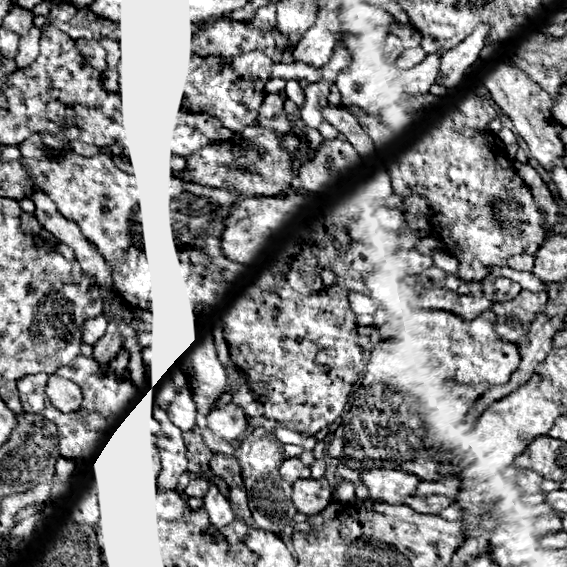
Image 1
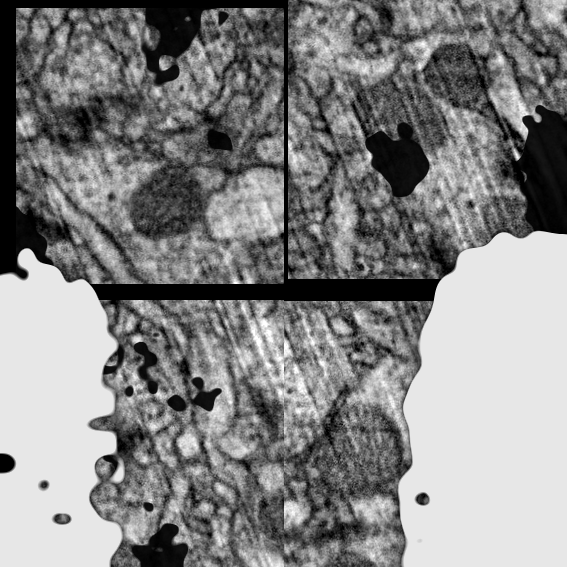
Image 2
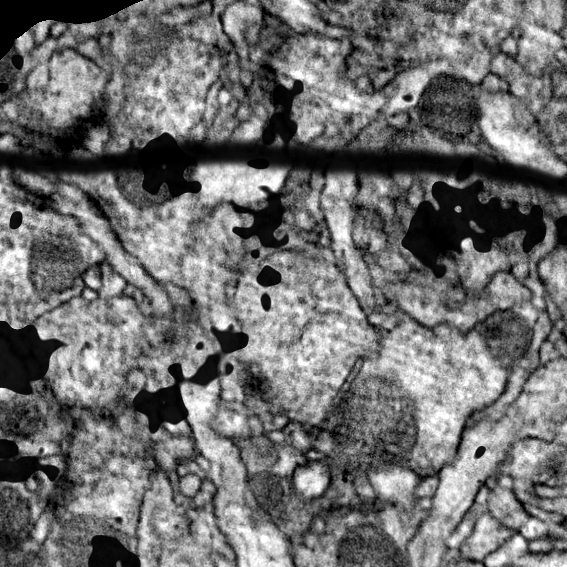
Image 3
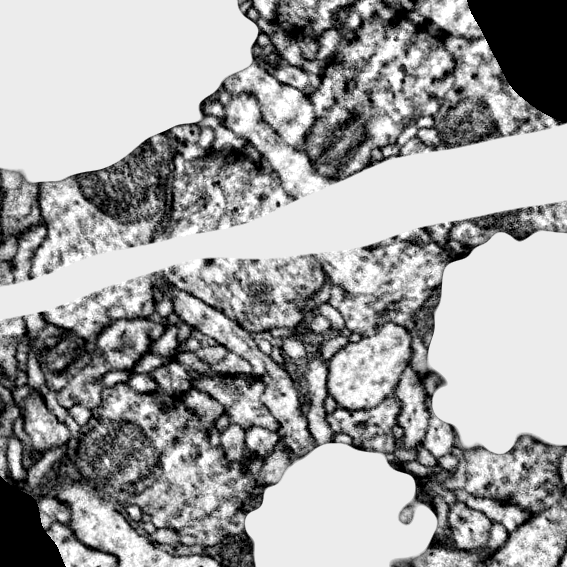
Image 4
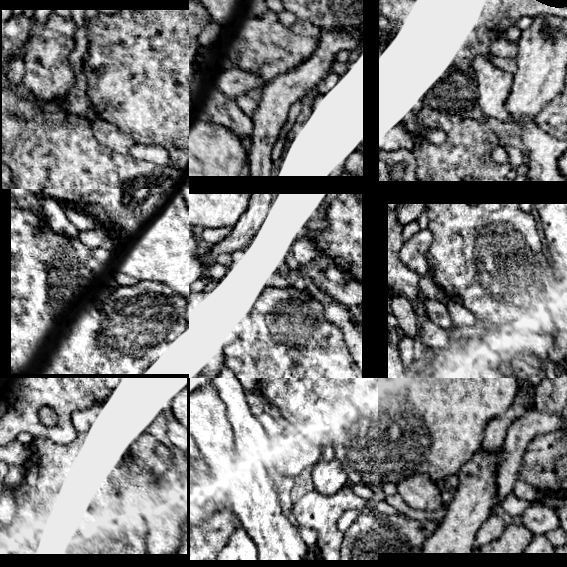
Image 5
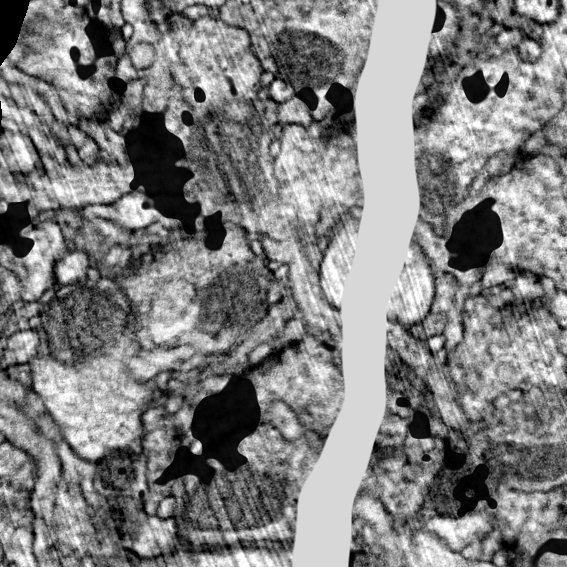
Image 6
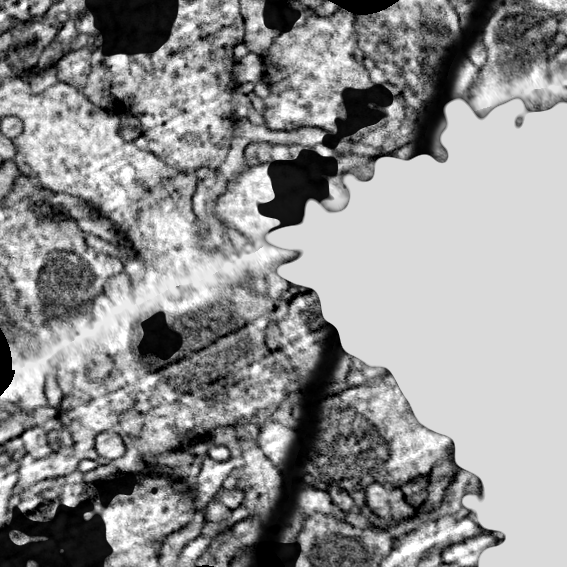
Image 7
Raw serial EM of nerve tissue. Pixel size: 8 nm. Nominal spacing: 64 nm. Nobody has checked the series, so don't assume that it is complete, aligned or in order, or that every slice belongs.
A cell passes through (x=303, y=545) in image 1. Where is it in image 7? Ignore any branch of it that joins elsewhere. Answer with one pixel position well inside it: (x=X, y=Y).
(x=338, y=559)

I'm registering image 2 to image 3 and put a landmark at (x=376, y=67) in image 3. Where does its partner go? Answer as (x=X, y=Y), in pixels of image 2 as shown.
(x=382, y=34)

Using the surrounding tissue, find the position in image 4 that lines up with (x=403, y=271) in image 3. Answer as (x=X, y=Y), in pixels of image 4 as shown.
(x=181, y=354)

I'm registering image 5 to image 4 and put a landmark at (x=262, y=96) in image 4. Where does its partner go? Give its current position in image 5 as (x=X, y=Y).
(x=220, y=442)

